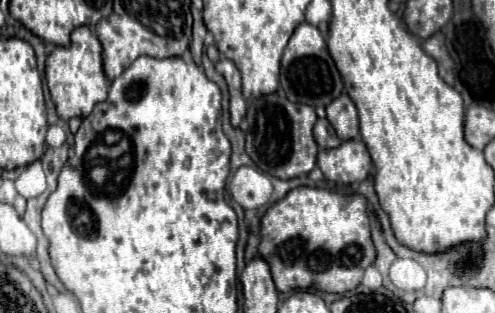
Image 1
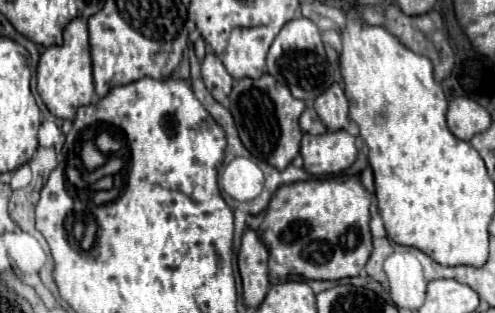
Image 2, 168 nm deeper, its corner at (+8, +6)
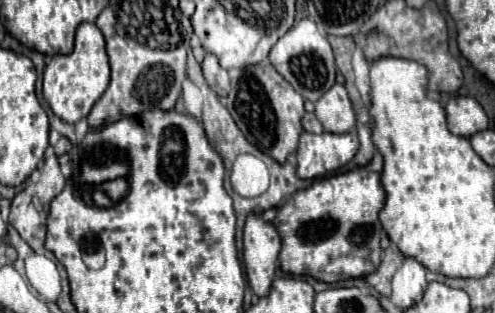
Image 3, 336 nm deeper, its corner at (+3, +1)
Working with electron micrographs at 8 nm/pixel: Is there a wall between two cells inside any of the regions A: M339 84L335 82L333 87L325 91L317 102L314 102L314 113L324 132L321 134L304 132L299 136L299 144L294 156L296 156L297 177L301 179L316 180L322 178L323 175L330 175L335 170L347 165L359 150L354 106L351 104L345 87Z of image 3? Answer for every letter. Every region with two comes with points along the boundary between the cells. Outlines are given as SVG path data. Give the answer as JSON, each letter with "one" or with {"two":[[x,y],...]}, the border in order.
{"A":{"two":[[355,130],[342,133],[324,132]]}}

